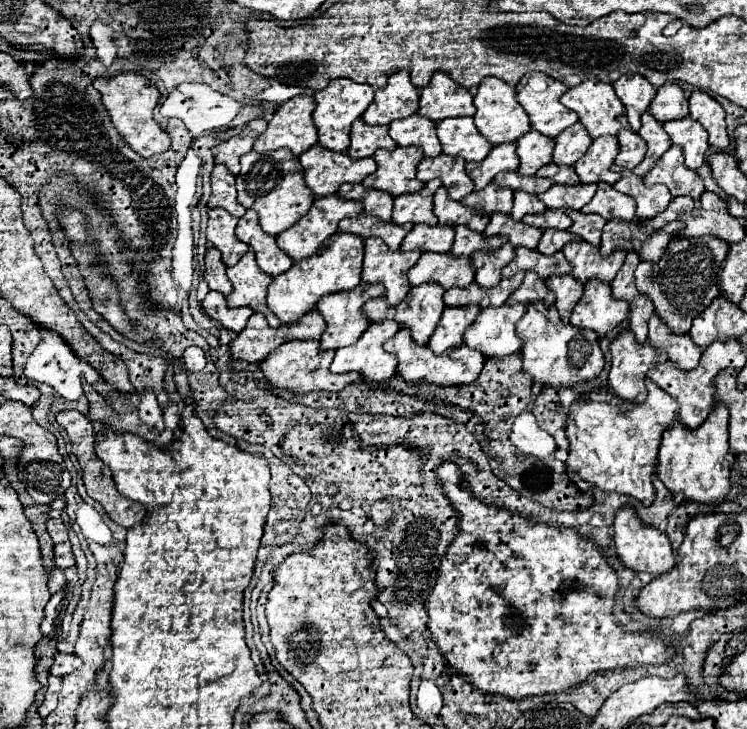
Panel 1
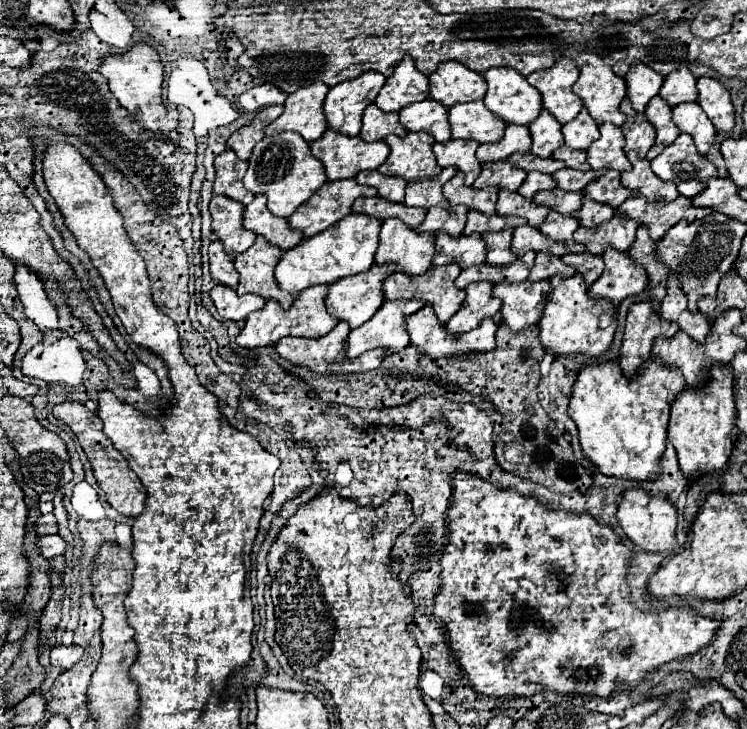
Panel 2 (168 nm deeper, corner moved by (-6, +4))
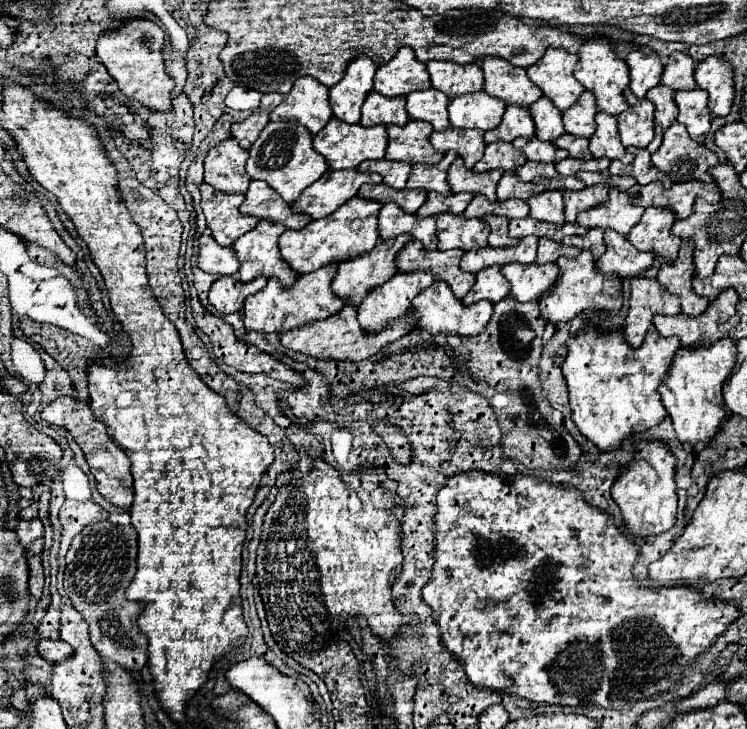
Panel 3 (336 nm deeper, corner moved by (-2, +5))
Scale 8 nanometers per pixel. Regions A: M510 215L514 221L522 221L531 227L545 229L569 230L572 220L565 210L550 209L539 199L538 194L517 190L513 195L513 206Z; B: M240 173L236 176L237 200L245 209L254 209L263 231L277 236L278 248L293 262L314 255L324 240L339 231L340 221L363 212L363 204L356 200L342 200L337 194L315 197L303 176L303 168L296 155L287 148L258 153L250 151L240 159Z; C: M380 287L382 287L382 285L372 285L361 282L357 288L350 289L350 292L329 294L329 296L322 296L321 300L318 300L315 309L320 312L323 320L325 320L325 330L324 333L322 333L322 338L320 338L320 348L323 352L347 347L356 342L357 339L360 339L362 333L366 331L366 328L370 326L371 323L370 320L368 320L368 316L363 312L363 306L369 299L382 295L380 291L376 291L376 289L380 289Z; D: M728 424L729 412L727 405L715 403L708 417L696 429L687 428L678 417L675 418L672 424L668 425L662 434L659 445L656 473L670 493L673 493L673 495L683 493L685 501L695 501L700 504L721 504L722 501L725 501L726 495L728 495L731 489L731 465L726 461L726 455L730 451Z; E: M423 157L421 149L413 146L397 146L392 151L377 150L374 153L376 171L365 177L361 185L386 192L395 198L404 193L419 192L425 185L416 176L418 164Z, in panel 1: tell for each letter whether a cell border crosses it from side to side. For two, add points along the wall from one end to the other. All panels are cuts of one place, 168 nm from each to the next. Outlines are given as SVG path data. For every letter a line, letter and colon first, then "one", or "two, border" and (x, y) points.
A: two, border (546, 209), (541, 212), (527, 213), (521, 220)
B: two, border (315, 197), (308, 210), (299, 219), (276, 235)
C: one
D: one
E: one

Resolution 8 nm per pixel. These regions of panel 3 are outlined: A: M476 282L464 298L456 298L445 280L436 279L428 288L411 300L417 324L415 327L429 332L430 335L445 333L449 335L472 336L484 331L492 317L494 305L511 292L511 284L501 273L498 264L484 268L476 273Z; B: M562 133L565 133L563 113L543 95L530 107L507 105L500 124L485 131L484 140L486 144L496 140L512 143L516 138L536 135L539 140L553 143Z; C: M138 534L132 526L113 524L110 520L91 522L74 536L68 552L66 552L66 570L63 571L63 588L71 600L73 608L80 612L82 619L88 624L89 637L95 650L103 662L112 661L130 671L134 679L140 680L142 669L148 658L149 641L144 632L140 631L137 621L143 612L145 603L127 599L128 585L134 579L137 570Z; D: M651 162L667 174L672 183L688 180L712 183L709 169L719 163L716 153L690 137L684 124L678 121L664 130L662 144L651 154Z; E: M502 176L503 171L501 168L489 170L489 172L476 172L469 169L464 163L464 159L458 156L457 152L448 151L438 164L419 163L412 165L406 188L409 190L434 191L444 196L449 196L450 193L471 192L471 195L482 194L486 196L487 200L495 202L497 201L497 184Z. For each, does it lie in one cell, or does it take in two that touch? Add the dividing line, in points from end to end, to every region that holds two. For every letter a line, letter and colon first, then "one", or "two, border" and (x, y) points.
A: two, border (462, 299), (465, 304), (474, 303), (481, 299), (489, 299), (493, 303)
B: two, border (529, 107), (528, 109), (534, 122), (535, 134)
C: one
D: one
E: two, border (458, 156), (447, 170), (447, 182), (452, 192)

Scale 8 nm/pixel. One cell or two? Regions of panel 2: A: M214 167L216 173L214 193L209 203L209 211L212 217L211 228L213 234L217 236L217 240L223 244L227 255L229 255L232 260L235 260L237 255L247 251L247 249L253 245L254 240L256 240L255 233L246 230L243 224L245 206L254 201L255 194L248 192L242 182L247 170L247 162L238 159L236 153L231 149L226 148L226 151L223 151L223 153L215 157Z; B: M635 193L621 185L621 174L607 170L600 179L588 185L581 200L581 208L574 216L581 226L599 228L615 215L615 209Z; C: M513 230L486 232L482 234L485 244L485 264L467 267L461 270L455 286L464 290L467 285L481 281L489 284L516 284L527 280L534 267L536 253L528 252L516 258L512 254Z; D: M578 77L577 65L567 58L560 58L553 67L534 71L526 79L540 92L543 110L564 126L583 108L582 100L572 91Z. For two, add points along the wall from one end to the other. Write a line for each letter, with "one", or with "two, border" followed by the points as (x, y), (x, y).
A: two, border (213, 194), (229, 196), (244, 206)
B: two, border (583, 198), (586, 197), (608, 204), (614, 209)
C: two, border (517, 258), (511, 263), (502, 266), (485, 263)
D: one

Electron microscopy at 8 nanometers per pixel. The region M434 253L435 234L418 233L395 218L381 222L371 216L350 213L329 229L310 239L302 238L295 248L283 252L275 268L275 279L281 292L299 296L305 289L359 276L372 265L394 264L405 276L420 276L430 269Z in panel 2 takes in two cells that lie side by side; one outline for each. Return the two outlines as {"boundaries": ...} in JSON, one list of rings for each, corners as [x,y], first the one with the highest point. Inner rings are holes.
{"boundaries":[[[[350,213],[329,229],[310,239],[303,239],[295,248],[283,252],[275,268],[275,279],[281,292],[299,296],[305,289],[322,284],[335,284],[345,277],[359,276],[375,265],[381,221],[371,216]]],[[[395,218],[381,222],[375,265],[394,264],[405,276],[427,273],[435,253],[435,234],[418,233]]]]}

